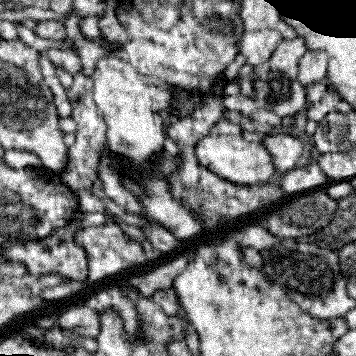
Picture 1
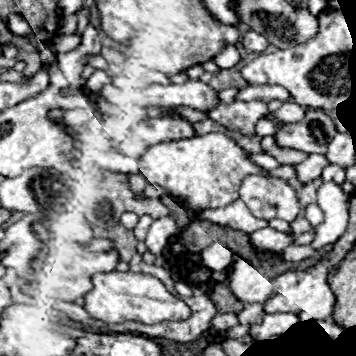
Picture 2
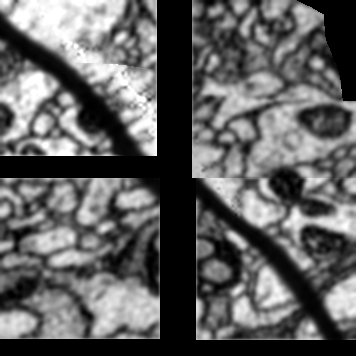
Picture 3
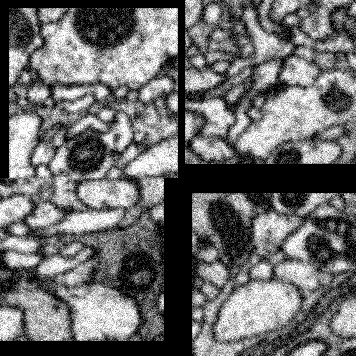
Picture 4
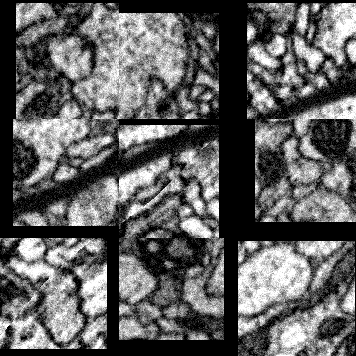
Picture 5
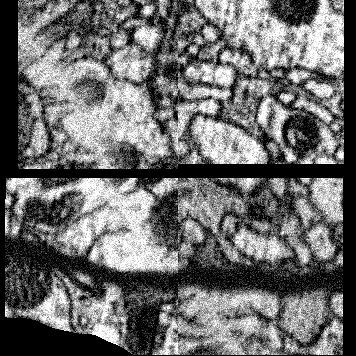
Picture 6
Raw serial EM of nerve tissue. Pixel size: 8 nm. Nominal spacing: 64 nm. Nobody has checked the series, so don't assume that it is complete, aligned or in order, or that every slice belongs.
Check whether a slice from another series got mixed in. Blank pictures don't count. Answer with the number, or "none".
1

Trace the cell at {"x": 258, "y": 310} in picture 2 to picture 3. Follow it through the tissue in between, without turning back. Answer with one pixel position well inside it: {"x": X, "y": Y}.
{"x": 200, "y": 335}

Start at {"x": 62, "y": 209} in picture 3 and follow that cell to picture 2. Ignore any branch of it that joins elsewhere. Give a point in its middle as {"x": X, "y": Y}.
{"x": 310, "y": 168}

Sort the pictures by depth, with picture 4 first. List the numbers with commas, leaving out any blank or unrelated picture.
4, 6, 3, 5, 2

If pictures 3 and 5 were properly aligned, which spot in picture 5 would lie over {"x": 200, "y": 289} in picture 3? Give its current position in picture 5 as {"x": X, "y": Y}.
{"x": 157, "y": 264}

